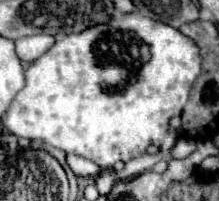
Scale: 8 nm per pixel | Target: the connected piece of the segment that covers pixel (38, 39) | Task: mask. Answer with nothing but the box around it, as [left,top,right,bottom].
[16,34,54,62]

